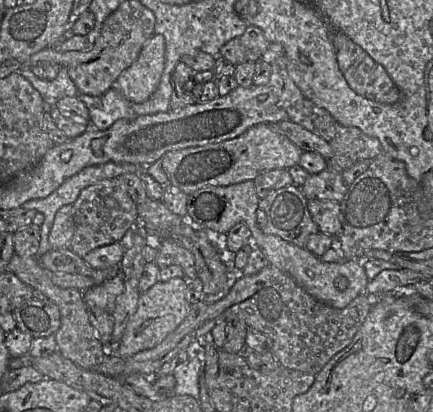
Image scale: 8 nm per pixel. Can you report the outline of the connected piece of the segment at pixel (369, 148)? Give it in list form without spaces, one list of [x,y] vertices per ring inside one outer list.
[[[281,54],[271,63],[271,76],[267,85],[272,87],[278,96],[280,105],[286,110],[288,120],[295,122],[314,134],[326,140],[332,150],[333,155],[328,159],[328,168],[342,173],[362,159],[374,160],[381,152],[381,144],[377,138],[370,137],[357,127],[347,127],[339,124],[331,114],[324,108],[316,106],[307,99],[291,79],[287,71],[287,58]]]

